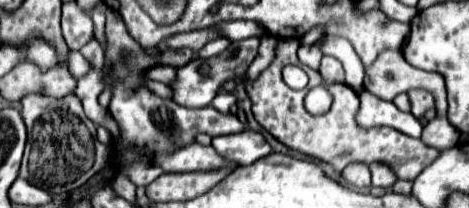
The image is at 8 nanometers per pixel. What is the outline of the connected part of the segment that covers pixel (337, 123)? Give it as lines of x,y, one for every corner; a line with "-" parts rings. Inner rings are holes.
279,38
277,46
275,46
273,62
255,80
249,80
247,76
243,76
245,92
247,92
247,96
253,104
255,120
271,136
275,136
281,144
285,144
287,148
297,150
301,154
329,162
337,170
343,170
349,162
365,162
365,164
385,162
395,170
397,178
403,178
403,180
415,180
421,174
421,170
425,166
429,166
433,162
433,158
437,158
437,154
441,154
441,150
425,146
421,140
409,138
409,136
395,132
393,128
387,128
387,126
377,128
375,132
355,132
355,110
359,108
359,96
347,84
325,84
317,70
311,70
309,66
301,64
299,58
297,58
299,42
301,42
299,38
-
287,64
295,64
309,74
309,86
307,88
291,90
283,82
281,68
287,66
-
315,86
325,86
329,90
329,94
333,96
331,110
321,114
321,116
309,114
303,106
305,94

